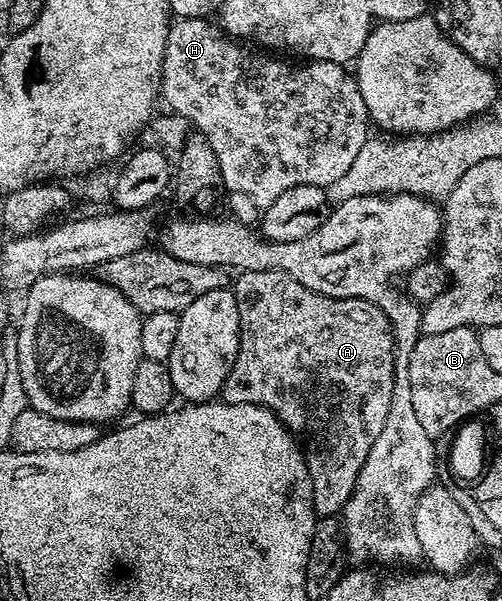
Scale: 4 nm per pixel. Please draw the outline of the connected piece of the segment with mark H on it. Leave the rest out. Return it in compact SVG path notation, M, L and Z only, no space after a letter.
M181 17L173 20L168 26L168 42L164 52L164 70L160 72L160 87L162 90L162 101L169 110L178 115L182 115L188 120L189 126L195 132L201 133L210 143L210 147L216 156L215 168L218 172L219 180L225 185L228 193L246 195L260 210L270 207L278 195L290 191L294 187L303 185L319 185L327 187L333 185L345 171L350 171L350 166L354 163L358 151L368 142L370 136L370 118L366 111L366 103L362 99L362 93L358 91L358 83L351 72L348 73L343 64L339 61L308 61L307 63L296 63L300 65L287 65L284 61L275 61L275 56L255 57L252 53L247 53L233 38L229 37L219 24L203 17Z

